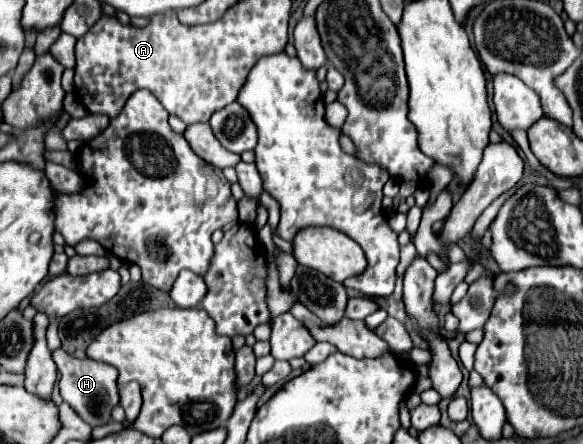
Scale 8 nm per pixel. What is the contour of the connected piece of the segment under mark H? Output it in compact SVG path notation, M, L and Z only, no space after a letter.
M63 347L55 349L53 361L61 373L59 389L63 401L67 401L77 415L89 423L91 427L105 425L111 421L111 409L119 403L119 389L117 389L117 369L107 363L97 363L93 359L75 359L63 351Z

